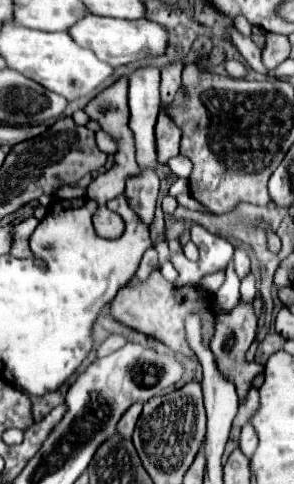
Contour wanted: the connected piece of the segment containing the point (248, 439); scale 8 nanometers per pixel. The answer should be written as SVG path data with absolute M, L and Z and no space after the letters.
M251 424L243 426L239 446L241 446L241 450L243 450L243 454L245 454L247 458L251 458L251 456L253 456L255 448L257 448L257 434L255 434L255 428L253 428Z

